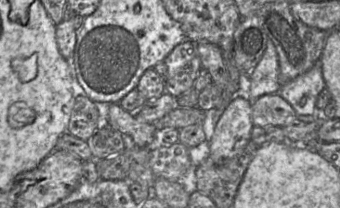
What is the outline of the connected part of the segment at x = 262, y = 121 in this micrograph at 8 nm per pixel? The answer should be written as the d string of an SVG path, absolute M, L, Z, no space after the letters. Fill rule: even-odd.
M278 93L265 94L250 102L255 126L283 127L298 117L294 108Z

